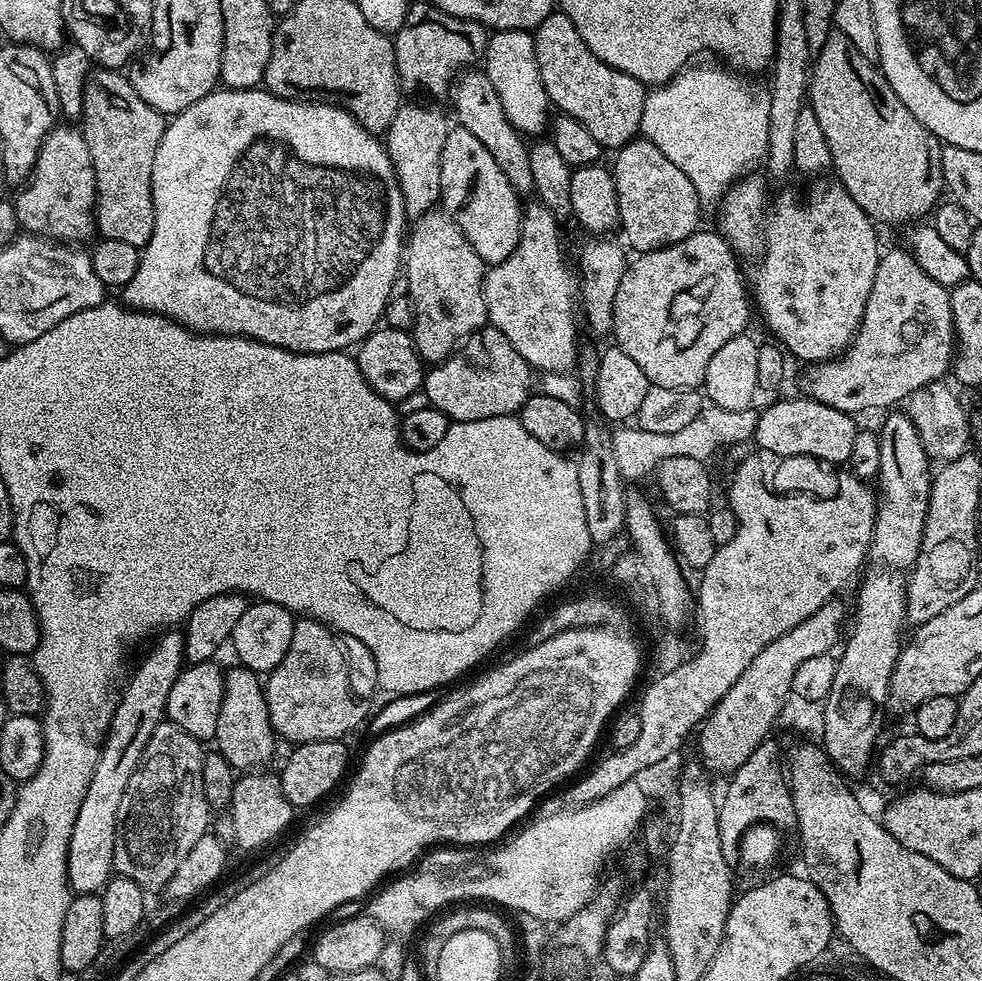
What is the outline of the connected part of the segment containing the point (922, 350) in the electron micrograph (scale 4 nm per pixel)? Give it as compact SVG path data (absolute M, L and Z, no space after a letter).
M892 248L881 255L878 262L878 270L874 274L874 286L870 286L870 298L866 298L866 308L860 319L860 330L856 333L851 344L840 353L839 356L831 360L821 360L813 363L804 372L800 384L804 387L803 395L809 400L817 400L826 406L830 406L834 410L842 410L849 414L857 414L856 412L868 412L871 408L891 409L899 402L907 401L914 390L924 388L928 384L934 384L943 381L949 375L952 367L952 358L956 346L956 331L954 330L954 322L950 314L950 298L948 297L949 289L944 288L938 282L934 282L934 278L930 278L930 274L926 274L926 270L922 270L922 266L918 266L918 262L912 257L911 251L900 248Z

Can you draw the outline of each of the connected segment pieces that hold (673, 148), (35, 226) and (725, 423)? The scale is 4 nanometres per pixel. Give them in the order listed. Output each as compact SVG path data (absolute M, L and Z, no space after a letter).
M695 64L685 68L668 83L653 87L645 95L640 136L662 150L662 154L666 154L666 158L670 158L670 162L674 162L674 166L678 166L678 170L694 182L701 205L708 206L715 205L737 180L749 175L755 169L752 167L768 156L770 102L769 93L755 88L748 81L751 79L724 66L715 68L712 64Z
M76 126L51 128L38 150L32 175L15 194L16 220L25 233L43 236L57 242L84 242L96 232L96 179L94 178L94 162L90 162L90 153L86 148L83 131Z
M708 404L701 407L697 417L677 433L653 434L635 426L617 427L612 433L612 442L618 468L623 479L630 482L647 473L649 475L666 458L686 457L707 461L720 446L751 441L755 437L759 417L759 409L754 406L734 411Z

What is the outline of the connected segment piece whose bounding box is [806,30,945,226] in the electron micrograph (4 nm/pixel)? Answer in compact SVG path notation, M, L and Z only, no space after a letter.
M833 30L825 45L815 53L810 64L806 100L826 136L835 179L847 190L850 198L862 206L864 212L874 214L877 225L900 224L919 212L931 213L937 207L940 192L942 196L945 191L940 161L941 141L926 130L926 126L922 126L922 122L918 122L906 106L902 106L890 82L886 82L884 73L856 49L846 34Z

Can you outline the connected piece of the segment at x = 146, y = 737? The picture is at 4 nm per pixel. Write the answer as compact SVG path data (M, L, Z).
M168 630L164 637L144 656L144 661L132 672L128 685L123 685L112 710L112 720L108 723L108 731L100 746L100 757L94 766L94 774L90 778L90 786L78 808L78 818L74 820L74 830L70 836L68 847L68 887L76 894L96 894L103 889L113 875L114 846L116 845L116 827L118 826L118 808L122 806L122 794L126 794L126 786L130 786L130 778L146 750L146 742L150 742L150 734L166 720L166 698L170 698L178 674L184 671L184 633L180 630Z

